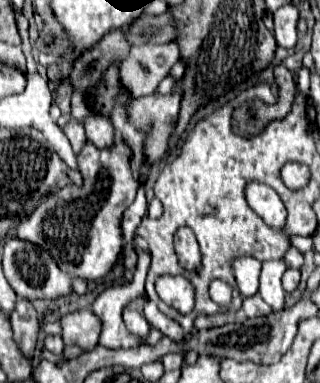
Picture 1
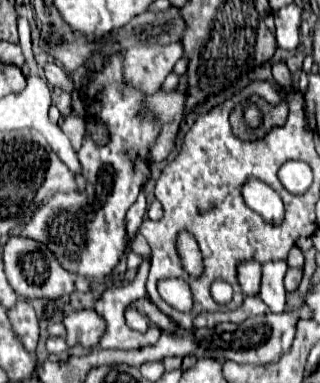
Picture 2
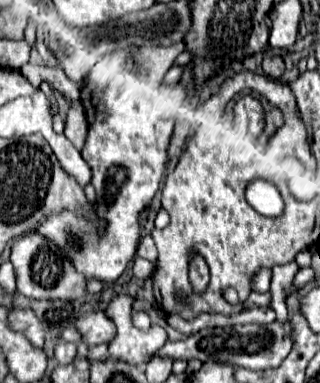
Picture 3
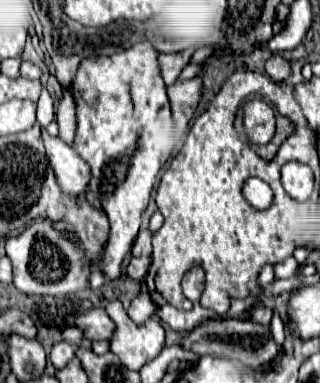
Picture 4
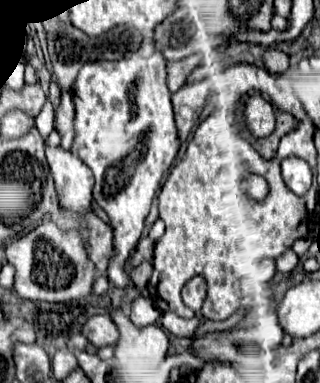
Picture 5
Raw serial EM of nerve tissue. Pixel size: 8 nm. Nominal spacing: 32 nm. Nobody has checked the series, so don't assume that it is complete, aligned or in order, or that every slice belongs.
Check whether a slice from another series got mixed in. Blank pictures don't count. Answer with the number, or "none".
none

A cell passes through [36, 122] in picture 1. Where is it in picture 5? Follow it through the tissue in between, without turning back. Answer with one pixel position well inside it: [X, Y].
[14, 124]

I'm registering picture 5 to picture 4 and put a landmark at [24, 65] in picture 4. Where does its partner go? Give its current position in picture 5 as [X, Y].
[26, 71]

